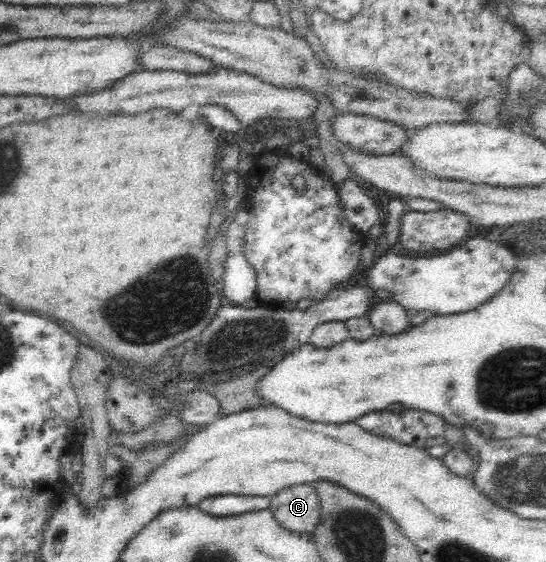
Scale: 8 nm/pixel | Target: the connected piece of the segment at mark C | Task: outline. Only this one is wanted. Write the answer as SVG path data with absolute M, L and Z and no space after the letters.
M310 484L292 485L271 497L268 510L282 528L295 534L308 534L314 540L316 526L321 520L320 502L316 488Z

